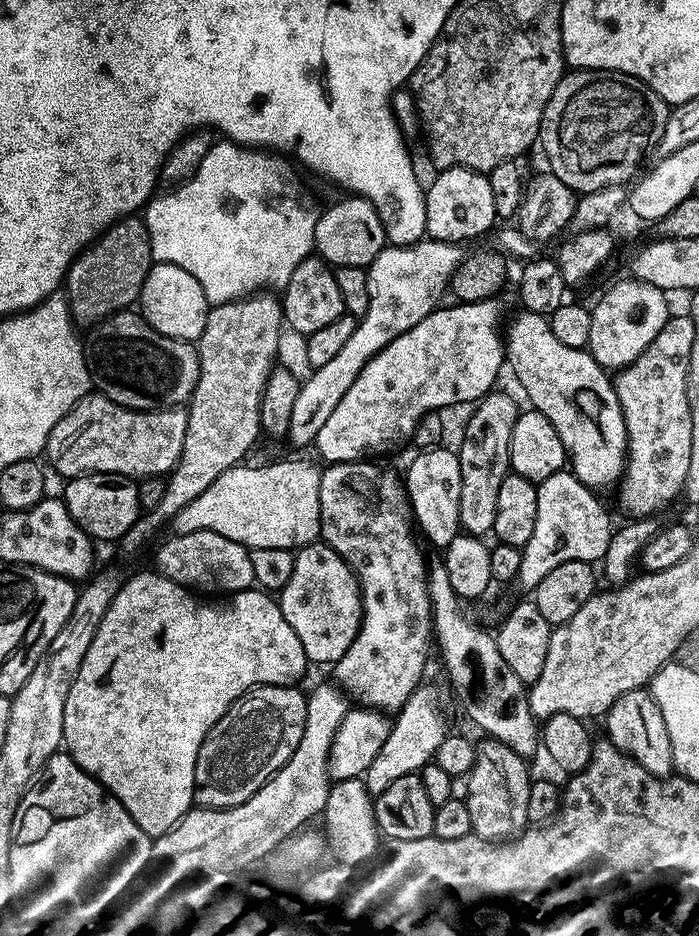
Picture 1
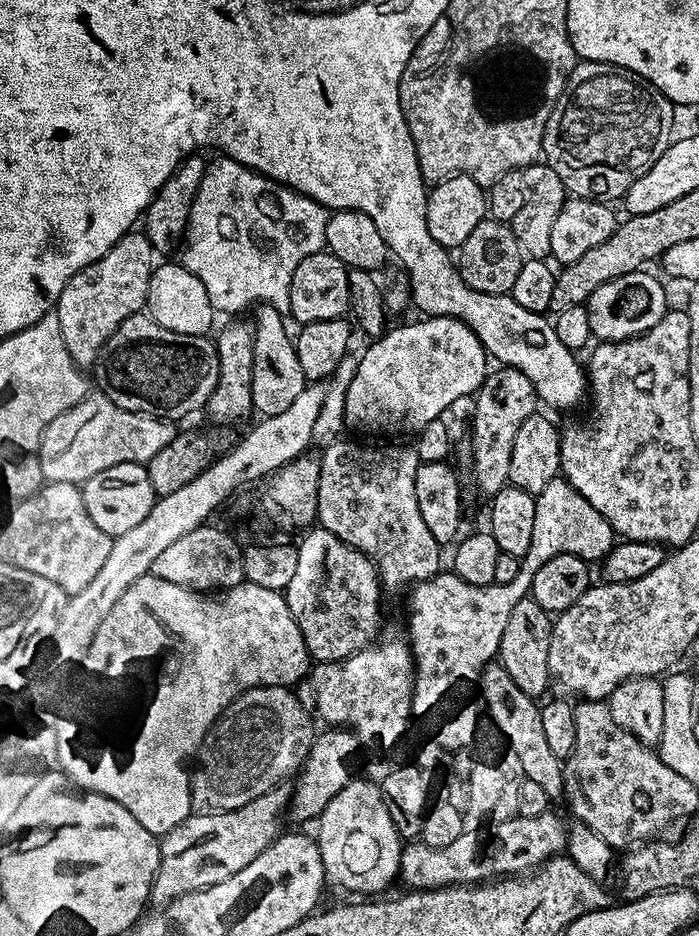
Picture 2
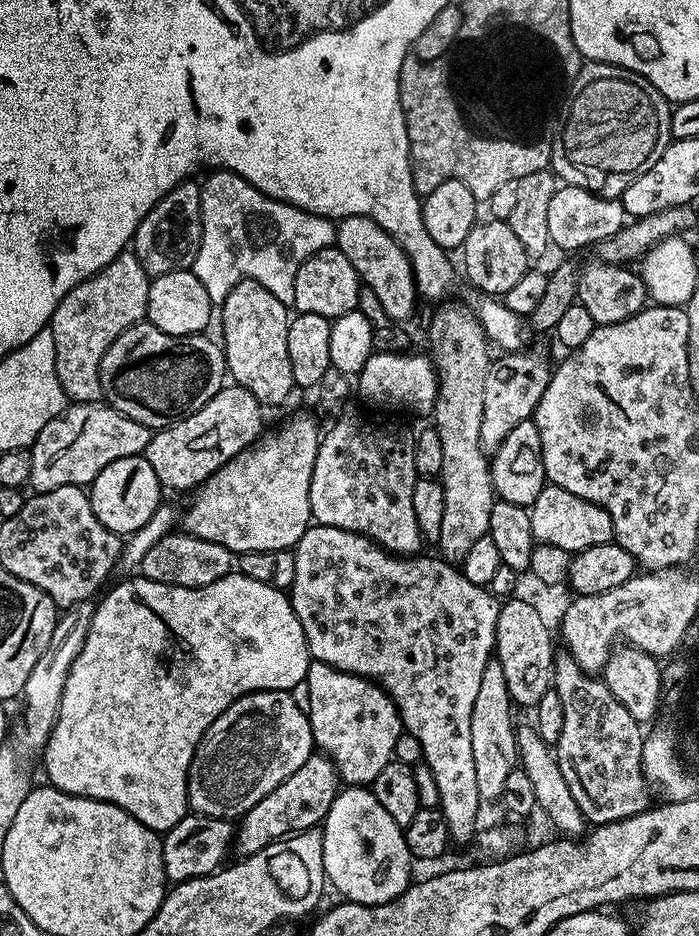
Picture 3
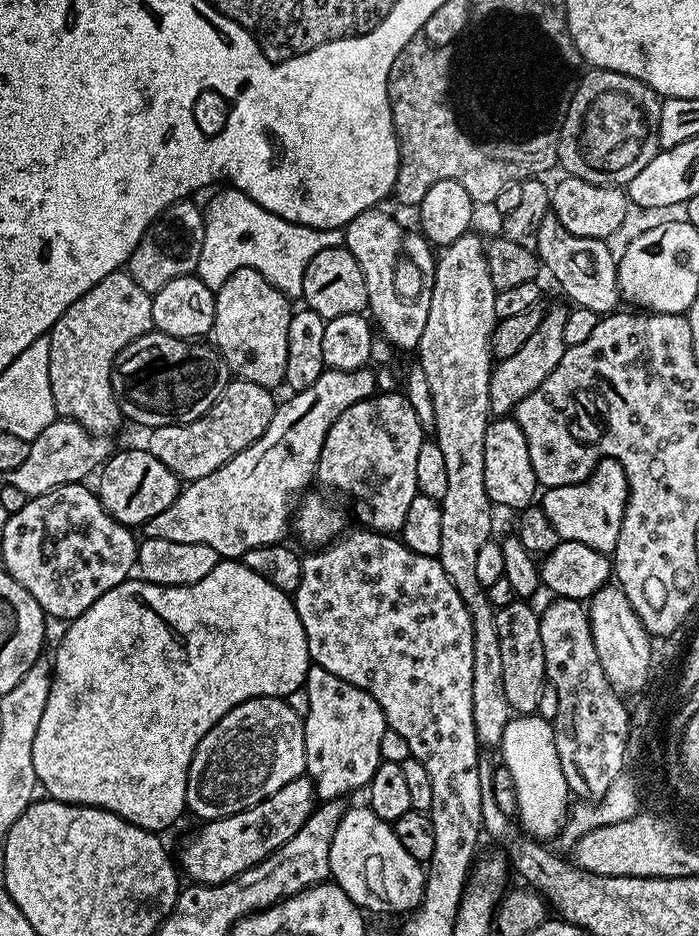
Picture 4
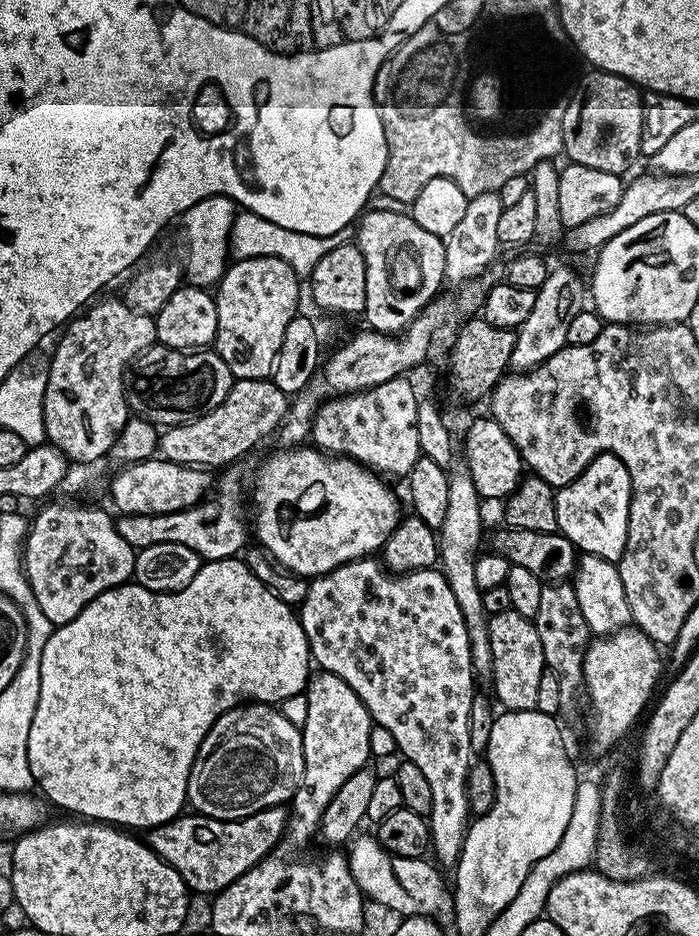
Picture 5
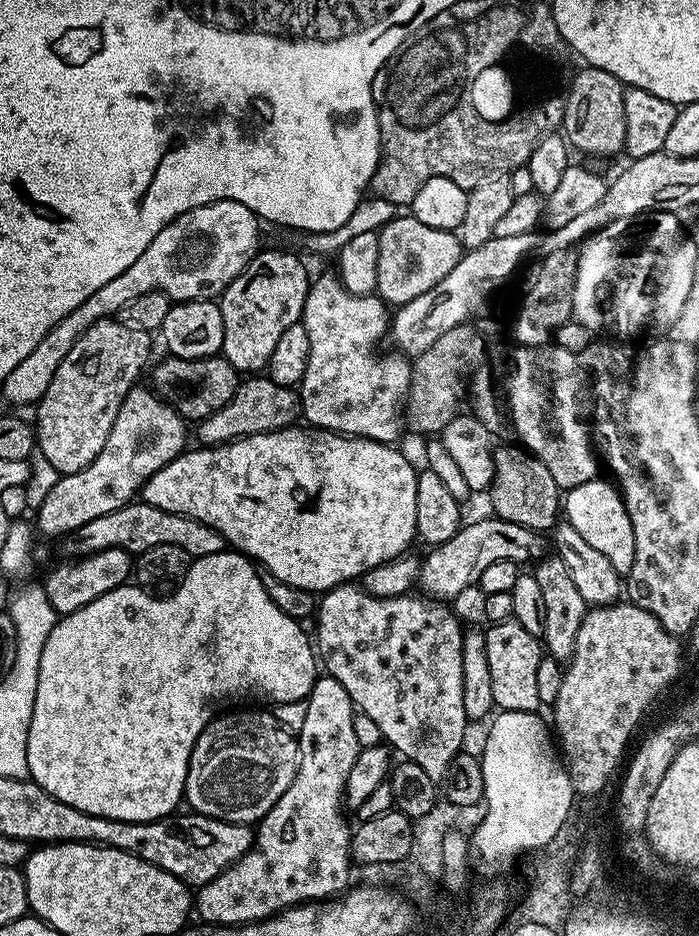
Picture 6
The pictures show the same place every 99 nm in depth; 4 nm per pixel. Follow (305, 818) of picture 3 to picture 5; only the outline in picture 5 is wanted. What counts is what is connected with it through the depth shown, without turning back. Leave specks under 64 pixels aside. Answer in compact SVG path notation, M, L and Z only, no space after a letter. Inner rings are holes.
M277 806L241 820L215 820L199 814L181 814L170 822L147 829L146 843L178 870L193 893L215 894L230 886L230 882L242 878L246 870L275 850L288 826L288 813L287 807Z

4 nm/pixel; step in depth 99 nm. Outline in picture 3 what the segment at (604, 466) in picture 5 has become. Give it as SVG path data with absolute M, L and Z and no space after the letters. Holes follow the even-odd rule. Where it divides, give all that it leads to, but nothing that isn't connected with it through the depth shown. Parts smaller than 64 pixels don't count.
M553 484L545 486L531 504L530 526L537 542L553 544L573 554L613 539L612 519L603 506L578 498L578 494L570 494L570 490L562 490Z

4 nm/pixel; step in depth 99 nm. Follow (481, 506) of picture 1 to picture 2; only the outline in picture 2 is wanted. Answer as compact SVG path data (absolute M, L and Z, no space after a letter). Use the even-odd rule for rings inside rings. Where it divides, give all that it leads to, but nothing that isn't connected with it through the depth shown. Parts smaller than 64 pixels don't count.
M503 366L489 371L488 377L474 394L476 405L472 408L472 476L476 479L476 488L485 498L498 494L498 490L509 487L510 457L514 455L514 438L526 418L537 415L538 397L530 378L522 374L522 370L514 370Z

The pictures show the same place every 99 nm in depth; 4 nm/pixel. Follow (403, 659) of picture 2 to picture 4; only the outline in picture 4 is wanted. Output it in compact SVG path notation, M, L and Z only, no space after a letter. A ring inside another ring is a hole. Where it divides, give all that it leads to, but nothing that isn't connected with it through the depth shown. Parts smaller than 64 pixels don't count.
M309 667L308 677L304 680L303 691L308 692L308 713L303 713L304 721L304 771L312 785L316 787L317 797L321 801L347 797L347 792L367 789L374 778L374 770L382 763L379 751L382 736L389 729L386 718L382 714L382 706L366 694L366 690L358 690L350 682L327 672L325 668Z

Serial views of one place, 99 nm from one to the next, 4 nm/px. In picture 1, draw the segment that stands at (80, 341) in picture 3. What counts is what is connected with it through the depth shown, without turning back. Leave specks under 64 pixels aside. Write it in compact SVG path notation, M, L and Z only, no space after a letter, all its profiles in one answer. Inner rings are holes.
M139 215L126 216L123 220L119 220L117 224L111 224L101 234L99 240L89 244L68 267L66 295L73 321L80 326L83 326L83 324L92 326L103 320L104 317L112 316L115 312L131 309L140 299L144 279L153 263L150 242L148 241L148 228Z

